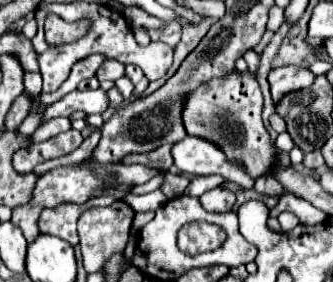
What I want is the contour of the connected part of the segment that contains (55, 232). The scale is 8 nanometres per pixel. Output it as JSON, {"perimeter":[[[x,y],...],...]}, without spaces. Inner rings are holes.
{"perimeter":[[[92,198],[85,204],[77,206],[77,204],[63,204],[57,206],[53,210],[45,210],[39,218],[39,230],[43,234],[51,234],[57,238],[63,238],[65,242],[69,242],[71,246],[79,244],[79,236],[77,236],[77,220],[79,216],[93,206],[111,206],[115,202],[115,198]]]}

